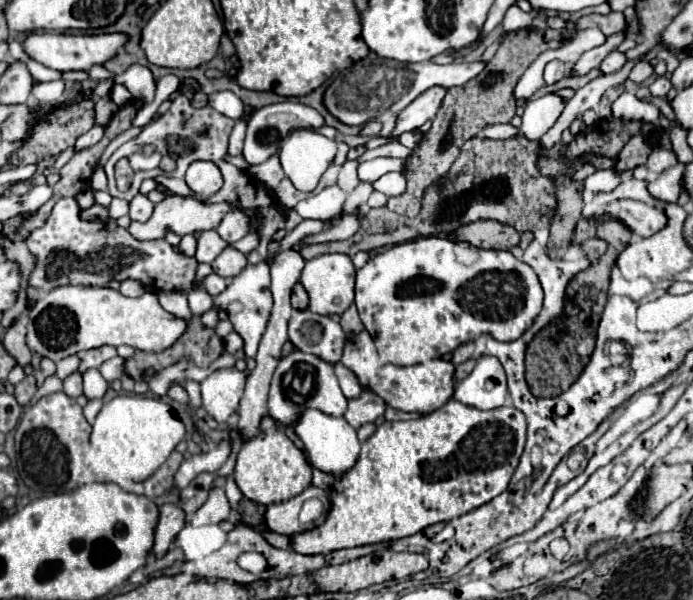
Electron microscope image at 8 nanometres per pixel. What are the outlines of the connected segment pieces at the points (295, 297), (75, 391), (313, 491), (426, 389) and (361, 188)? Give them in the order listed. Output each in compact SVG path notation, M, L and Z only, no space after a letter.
M300 282L292 290L292 306L298 308L298 310L308 308L308 294L306 294L306 290L304 290L304 286Z
M72 372L68 378L64 378L64 388L62 390L70 398L82 396L82 374L80 372Z
M308 486L302 494L286 500L286 502L278 502L278 504L272 504L268 506L266 510L266 524L272 532L276 534L286 534L286 536L296 536L300 532L306 532L306 530L312 530L316 526L320 526L324 522L324 518L320 518L318 522L312 522L312 524L302 524L298 520L298 512L300 512L300 506L304 500L308 498L320 498L324 502L330 502L328 498L328 492L322 490L322 488L316 488L316 486Z
M366 330L360 334L354 334L346 340L344 356L340 360L346 368L350 368L356 378L360 380L362 388L372 390L374 394L382 396L388 406L404 412L418 412L418 414L430 414L444 406L454 392L454 364L448 360L430 360L424 364L414 366L394 366L394 364L382 364L378 358L378 352L374 348L374 342Z
M360 182L354 190L352 190L352 194L346 198L346 202L344 202L344 206L342 206L342 212L340 212L340 216L346 216L346 214L352 214L356 208L360 208L362 204L366 204L366 200L368 200L368 196L372 194L372 184L368 184L368 182Z

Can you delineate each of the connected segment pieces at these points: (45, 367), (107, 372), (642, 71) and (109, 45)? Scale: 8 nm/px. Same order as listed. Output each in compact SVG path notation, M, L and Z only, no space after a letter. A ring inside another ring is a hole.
M42 358L42 360L40 360L40 370L34 374L38 386L40 386L48 376L52 376L54 372L56 372L56 364L54 364L50 358Z
M116 356L116 358L106 360L100 366L100 374L106 378L106 382L114 382L114 380L122 378L122 374L124 374L124 358Z
M636 62L628 78L630 78L632 82L636 82L636 84L642 84L642 82L648 80L652 74L654 74L654 66L652 66L650 62Z
M114 32L114 34L90 34L90 36L72 36L72 34L30 34L24 42L24 50L30 58L42 62L54 70L90 70L96 64L104 64L112 60L118 50L128 42L128 34Z

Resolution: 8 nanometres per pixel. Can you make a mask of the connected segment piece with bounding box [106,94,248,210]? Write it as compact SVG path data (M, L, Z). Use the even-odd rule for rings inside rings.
M178 94L176 100L172 102L170 110L168 110L164 116L160 116L156 122L148 124L138 136L134 136L134 138L128 140L126 144L122 144L122 146L112 154L112 158L106 162L106 174L108 174L110 194L116 196L116 198L132 200L132 198L138 194L138 188L140 188L142 180L144 180L144 178L152 178L152 176L156 176L154 182L156 182L158 186L162 186L164 190L176 188L176 190L172 190L172 192L176 192L176 194L186 194L186 182L182 180L186 168L188 168L194 160L210 160L212 154L214 154L214 164L220 168L220 172L222 172L222 176L224 176L224 196L216 194L216 202L218 202L218 198L220 198L220 202L228 202L230 206L236 204L236 206L242 210L244 206L242 206L242 192L240 192L240 186L242 186L242 180L244 180L244 182L248 180L248 176L246 176L242 170L238 170L236 166L232 166L232 164L228 164L228 162L224 160L224 156L228 154L228 136L230 136L230 132L232 132L232 126L234 126L234 120L228 118L228 116L224 116L224 114L220 114L220 112L216 112L212 106L192 108L190 98L186 98L186 94ZM144 144L166 144L166 146L164 146L164 148L166 148L166 154L170 154L170 156L174 158L174 162L176 162L176 170L170 172L170 176L174 176L174 178L158 176L158 174L166 174L166 172L162 172L162 170L158 170L158 168L152 170L152 172L136 172L134 182L132 182L132 188L130 188L128 192L120 192L120 190L116 188L116 182L114 182L114 164L116 164L120 158L138 152Z

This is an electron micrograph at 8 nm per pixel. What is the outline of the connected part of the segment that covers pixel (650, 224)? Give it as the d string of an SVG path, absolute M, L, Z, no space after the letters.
M616 200L606 210L594 216L602 220L618 218L638 236L652 236L658 230L662 230L668 222L664 210L648 206L644 202L636 202L636 200Z

